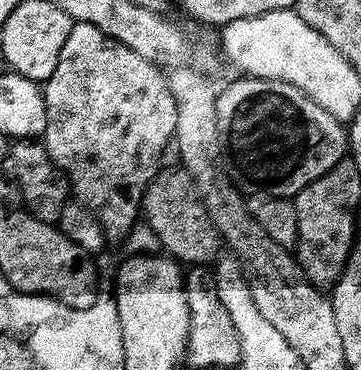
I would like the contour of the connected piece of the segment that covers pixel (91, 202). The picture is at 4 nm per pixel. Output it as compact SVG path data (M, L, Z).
M74 22L71 28L71 36L67 36L67 44L63 44L63 52L59 52L59 64L55 64L55 72L51 72L51 76L43 84L45 107L47 108L47 124L45 125L45 133L43 135L45 150L49 154L51 161L56 164L58 170L64 174L66 182L69 183L72 197L84 204L97 217L105 237L110 243L123 243L125 237L131 232L132 226L139 221L139 215L142 213L141 197L145 194L149 183L159 173L159 167L162 165L162 163L160 164L161 153L168 146L170 149L173 142L173 133L175 132L175 96L171 96L168 77L163 73L163 70L161 74L161 70L162 67L158 63L147 61L143 56L139 56L139 52L131 52L131 48L127 48L127 44L123 44L103 32L99 32L99 28L95 28L95 24Z

